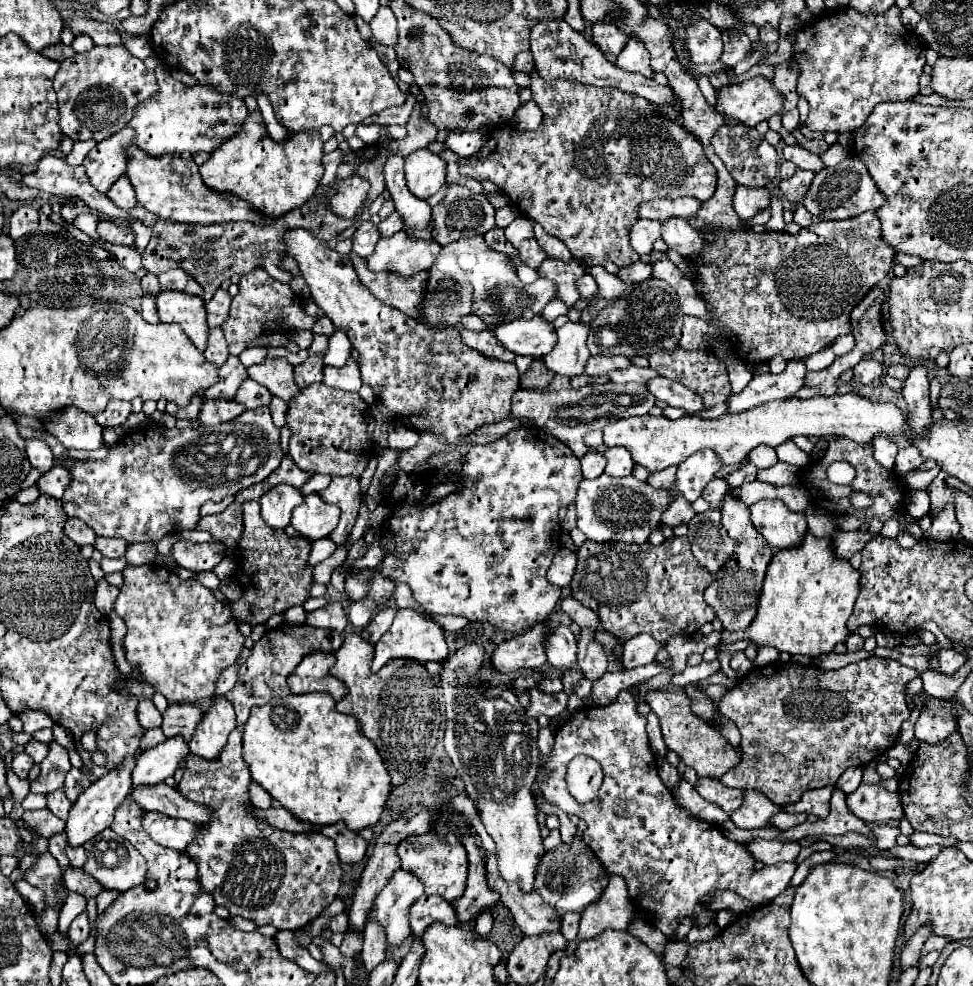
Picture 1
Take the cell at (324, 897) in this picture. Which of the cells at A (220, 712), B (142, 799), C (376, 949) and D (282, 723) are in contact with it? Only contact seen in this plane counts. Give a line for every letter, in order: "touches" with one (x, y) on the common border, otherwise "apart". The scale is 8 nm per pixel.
A: touches (219, 751)
B: touches (197, 804)
C: apart
D: touches (244, 759)

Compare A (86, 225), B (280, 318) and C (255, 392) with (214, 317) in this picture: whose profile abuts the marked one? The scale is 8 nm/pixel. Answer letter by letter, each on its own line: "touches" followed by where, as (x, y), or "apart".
A: apart
B: touches (229, 312)
C: apart

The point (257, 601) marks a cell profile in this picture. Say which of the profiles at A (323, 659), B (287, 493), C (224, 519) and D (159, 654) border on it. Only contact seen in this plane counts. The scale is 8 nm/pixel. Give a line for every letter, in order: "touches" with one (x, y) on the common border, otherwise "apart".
A: apart
B: touches (264, 519)
C: touches (242, 520)
D: touches (229, 612)

